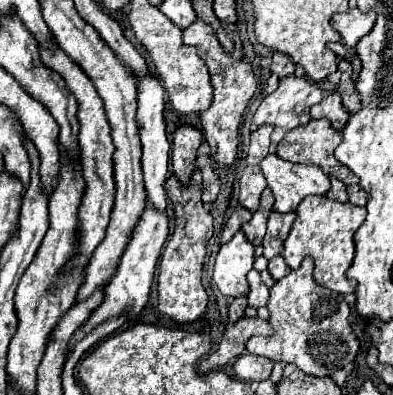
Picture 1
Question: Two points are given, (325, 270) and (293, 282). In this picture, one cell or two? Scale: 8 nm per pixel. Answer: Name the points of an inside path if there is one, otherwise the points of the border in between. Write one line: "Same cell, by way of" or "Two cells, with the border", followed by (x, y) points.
Two cells, with the border (289, 270), (299, 269), (302, 261), (306, 257), (311, 257), (315, 261), (313, 276), (316, 283), (340, 293)

